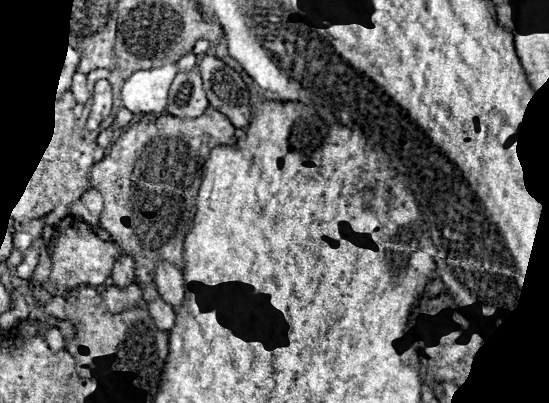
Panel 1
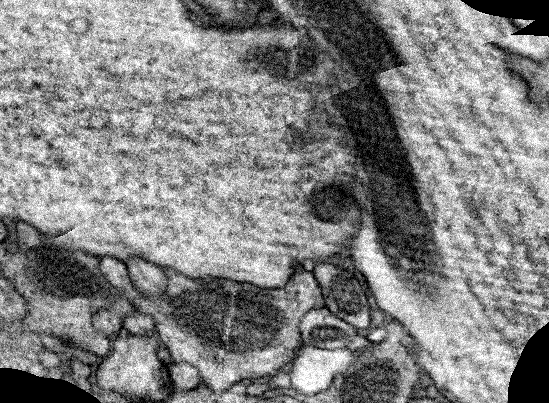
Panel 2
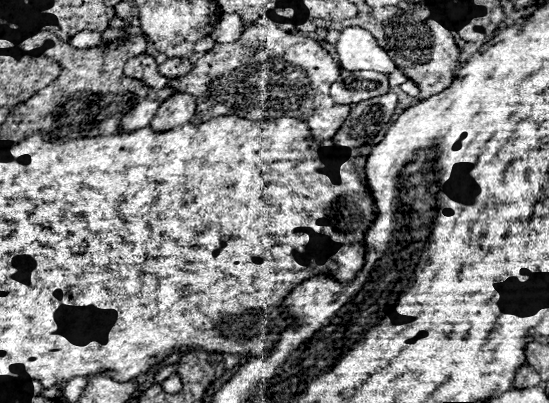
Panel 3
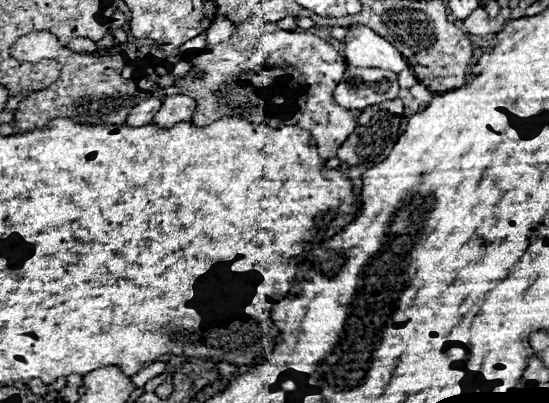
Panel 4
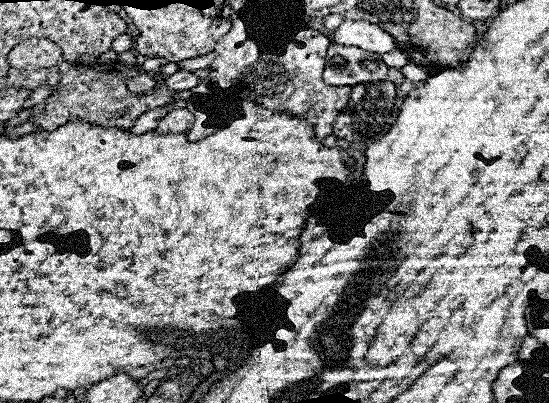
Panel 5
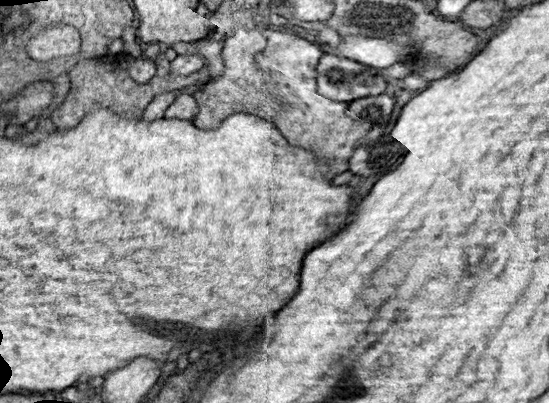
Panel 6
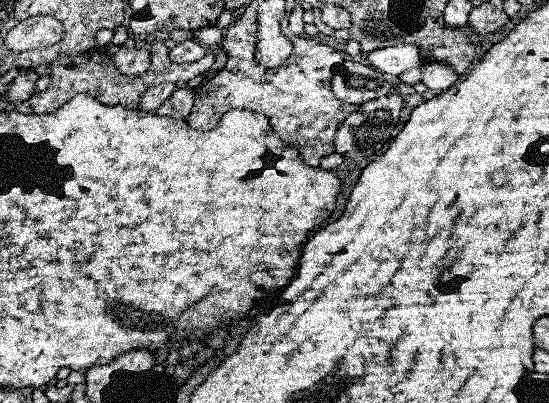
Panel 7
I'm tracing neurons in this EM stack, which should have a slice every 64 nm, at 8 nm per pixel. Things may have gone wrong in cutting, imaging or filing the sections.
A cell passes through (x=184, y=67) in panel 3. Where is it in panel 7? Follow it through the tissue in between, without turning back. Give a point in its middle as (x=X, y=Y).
(x=190, y=52)

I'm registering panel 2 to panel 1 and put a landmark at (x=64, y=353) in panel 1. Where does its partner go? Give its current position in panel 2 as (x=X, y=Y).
(x=39, y=346)

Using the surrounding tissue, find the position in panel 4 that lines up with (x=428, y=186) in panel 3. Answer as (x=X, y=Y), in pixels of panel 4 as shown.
(x=432, y=196)

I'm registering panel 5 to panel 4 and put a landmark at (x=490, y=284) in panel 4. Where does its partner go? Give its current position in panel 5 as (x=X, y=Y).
(x=488, y=264)

